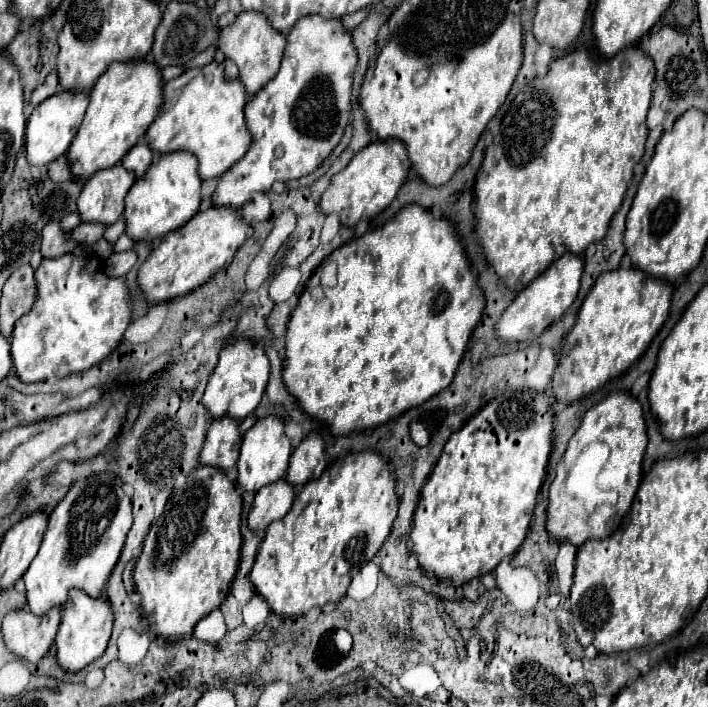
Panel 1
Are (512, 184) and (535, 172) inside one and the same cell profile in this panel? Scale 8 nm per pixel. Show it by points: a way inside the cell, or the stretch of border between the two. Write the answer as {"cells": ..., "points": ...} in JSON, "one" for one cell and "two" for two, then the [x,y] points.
{"cells":"one","points":[[522,192]]}

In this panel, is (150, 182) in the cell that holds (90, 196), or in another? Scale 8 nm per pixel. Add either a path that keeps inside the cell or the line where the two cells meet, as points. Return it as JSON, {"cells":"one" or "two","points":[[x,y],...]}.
{"cells":"two","points":[[123,217],[125,208],[124,198],[126,197],[126,194],[130,191],[132,184],[134,184],[134,182],[137,179]]}

